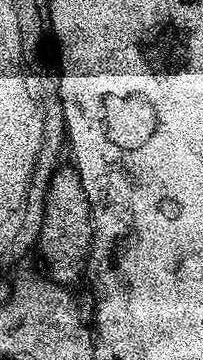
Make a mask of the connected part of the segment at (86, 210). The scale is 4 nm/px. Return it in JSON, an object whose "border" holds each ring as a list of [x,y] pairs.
{"border":[[[66,164],[57,167],[51,176],[44,197],[44,218],[37,236],[38,249],[47,266],[49,279],[64,287],[73,287],[87,269],[89,250],[92,247],[92,207],[86,190],[82,187],[81,176],[75,167]]]}

